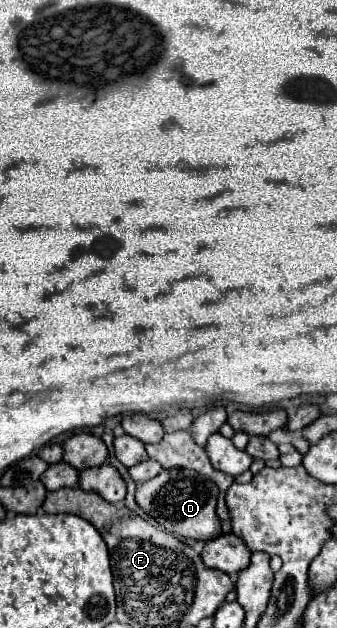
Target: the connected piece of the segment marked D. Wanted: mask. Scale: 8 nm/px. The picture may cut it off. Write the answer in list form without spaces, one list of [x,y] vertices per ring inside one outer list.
[[[163,470],[153,480],[147,480],[137,488],[137,504],[147,516],[157,520],[167,532],[193,538],[193,540],[213,540],[223,534],[221,520],[215,512],[217,508],[217,488],[213,482],[193,470]]]

